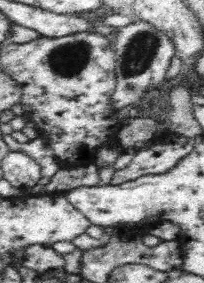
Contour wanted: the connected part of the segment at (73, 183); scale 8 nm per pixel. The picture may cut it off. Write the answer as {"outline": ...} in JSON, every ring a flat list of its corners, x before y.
{"outline":[[94,165,66,168,62,166,46,185,46,194,64,195,74,188,101,185,100,173]]}

